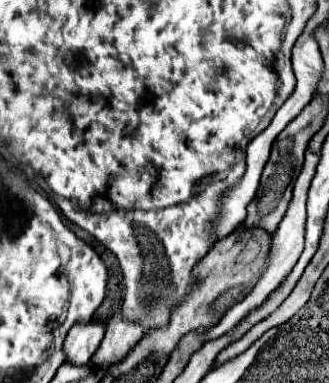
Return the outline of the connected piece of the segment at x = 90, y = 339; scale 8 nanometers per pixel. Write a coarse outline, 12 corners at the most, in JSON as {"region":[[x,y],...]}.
{"region":[[100,321],[76,323],[64,341],[66,361],[92,359],[106,327]]}

